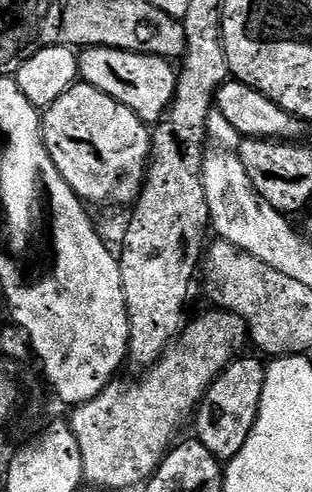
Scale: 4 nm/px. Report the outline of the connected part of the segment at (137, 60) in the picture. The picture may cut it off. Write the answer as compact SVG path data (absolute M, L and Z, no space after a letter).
M89 46L81 49L79 59L79 81L85 86L93 86L98 92L114 99L118 105L137 114L145 124L155 124L164 117L171 105L172 97L176 95L175 71L171 61L167 58L150 56L149 54L135 54L125 50L115 50L105 46Z

